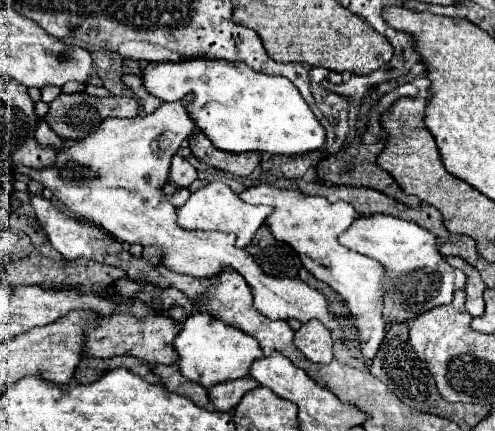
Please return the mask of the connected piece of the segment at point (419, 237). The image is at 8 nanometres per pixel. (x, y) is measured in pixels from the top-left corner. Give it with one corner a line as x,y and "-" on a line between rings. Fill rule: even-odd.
383,214
359,216
355,220
355,224
351,224
351,228
347,228
347,232
343,236
339,236
339,242
359,254
379,260
385,266
387,278
389,278
389,282
385,284
385,288
387,288
385,312
387,312
389,324
393,324
395,320
413,320
415,316
431,310
433,306
449,304
453,300
455,290
465,288
465,272
451,268
439,252
439,240
435,236
431,236
431,232
427,232
425,228
419,228
415,222
407,222
407,220
395,218
395,216
383,216

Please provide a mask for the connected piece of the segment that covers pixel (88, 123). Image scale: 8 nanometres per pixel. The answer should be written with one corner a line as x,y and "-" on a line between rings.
59,94
51,104
49,104
49,112
45,114
45,122
51,126
51,130
65,138
65,140
83,140
89,132
93,132
103,120
117,116
117,118
133,118
137,114
139,106
133,98
129,96
105,96
105,98
97,98
97,96
89,96
89,94

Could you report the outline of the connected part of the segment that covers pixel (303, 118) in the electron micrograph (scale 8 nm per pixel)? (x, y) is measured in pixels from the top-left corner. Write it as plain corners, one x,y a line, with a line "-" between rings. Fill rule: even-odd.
195,58
149,64
143,70
143,84
147,92
163,102
181,100
193,92
195,100
189,104
189,114
219,150
233,154
257,150
273,156
303,156
325,144
325,128
295,84
283,76
267,76
245,64

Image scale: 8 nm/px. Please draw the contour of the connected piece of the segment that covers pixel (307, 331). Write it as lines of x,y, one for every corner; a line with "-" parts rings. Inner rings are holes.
311,320
305,322
293,338
295,346
311,360
311,362
319,362
319,364
329,364
333,360
333,340
331,340
331,332
319,322
319,320

